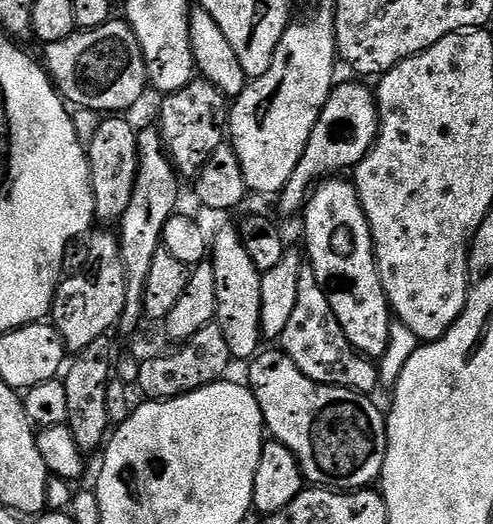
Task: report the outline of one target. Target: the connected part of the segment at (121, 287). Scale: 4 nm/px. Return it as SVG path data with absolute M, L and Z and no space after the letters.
M110 230L102 231L106 232L95 231L89 237L90 249L86 252L86 265L82 272L75 276L67 275L54 293L52 323L61 334L67 349L74 354L83 352L89 344L96 342L96 338L107 335L111 331L109 328L113 324L115 327L122 319L126 301L124 262L120 258L117 235Z

